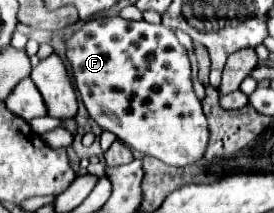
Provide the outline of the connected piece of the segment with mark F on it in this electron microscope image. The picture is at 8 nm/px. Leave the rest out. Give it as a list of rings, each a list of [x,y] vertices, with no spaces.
[[[99,16],[99,18],[91,18],[87,22],[83,22],[83,26],[79,30],[75,30],[71,34],[71,38],[65,40],[65,56],[71,64],[71,70],[73,70],[73,78],[75,78],[75,86],[81,94],[81,100],[89,112],[89,116],[103,128],[103,130],[109,130],[113,132],[121,142],[125,142],[131,150],[137,150],[141,154],[147,154],[147,156],[155,156],[159,158],[161,162],[165,164],[171,164],[171,166],[187,166],[187,164],[193,164],[197,158],[201,158],[201,154],[205,152],[205,146],[207,146],[207,138],[209,138],[209,130],[207,130],[207,120],[205,120],[205,114],[203,114],[203,108],[201,108],[201,102],[199,98],[195,96],[193,92],[193,80],[191,80],[191,60],[189,60],[189,54],[187,54],[187,48],[177,40],[177,36],[165,28],[163,24],[149,24],[145,20],[125,20],[121,16]]]

